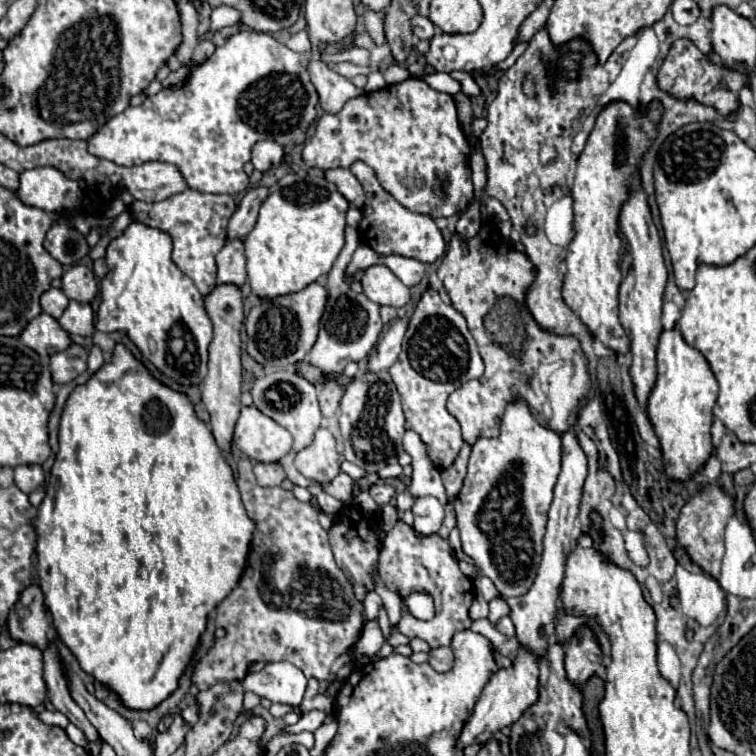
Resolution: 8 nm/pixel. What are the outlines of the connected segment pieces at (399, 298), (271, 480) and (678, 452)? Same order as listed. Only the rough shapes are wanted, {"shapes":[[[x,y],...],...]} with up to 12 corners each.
{"shapes":[[[383,264],[361,278],[365,296],[379,306],[401,308],[409,288]],[[279,462],[255,464],[261,486],[281,486],[285,470]],[[677,328],[657,346],[647,416],[671,480],[713,454],[717,380]]]}

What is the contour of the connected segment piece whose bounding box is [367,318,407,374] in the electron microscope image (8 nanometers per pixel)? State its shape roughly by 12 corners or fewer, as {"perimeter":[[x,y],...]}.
{"perimeter":[[397,318],[367,360],[367,372],[387,370],[401,352],[407,322]]}

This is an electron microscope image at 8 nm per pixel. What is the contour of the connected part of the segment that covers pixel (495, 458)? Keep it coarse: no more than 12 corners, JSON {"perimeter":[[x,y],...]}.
{"perimeter":[[523,400],[479,438],[453,500],[505,598],[537,576],[559,434]]}

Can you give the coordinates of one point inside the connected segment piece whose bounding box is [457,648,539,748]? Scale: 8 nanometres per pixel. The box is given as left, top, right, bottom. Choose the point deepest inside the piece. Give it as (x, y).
(509, 692)

